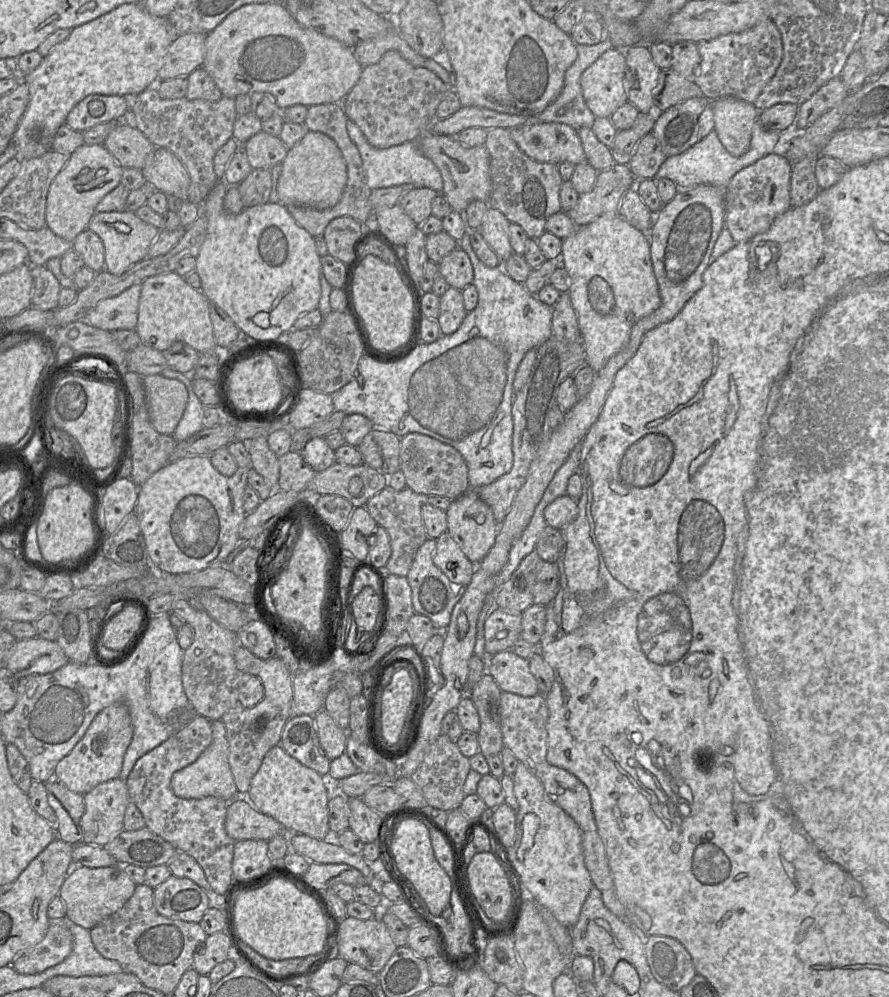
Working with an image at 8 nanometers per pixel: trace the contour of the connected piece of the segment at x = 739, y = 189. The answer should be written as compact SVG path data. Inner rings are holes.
M768 154L737 172L725 189L725 224L736 244L769 230L774 220L791 208L792 165L783 154Z

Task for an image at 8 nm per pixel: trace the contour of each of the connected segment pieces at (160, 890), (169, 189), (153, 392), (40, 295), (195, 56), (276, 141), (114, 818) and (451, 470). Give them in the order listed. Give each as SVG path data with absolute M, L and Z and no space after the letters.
M171 875L154 888L154 906L161 915L199 923L208 909L205 890L188 878Z
M156 147L152 159L141 172L147 185L166 195L186 201L190 178L181 161L169 150Z
M161 374L148 375L143 379L152 426L160 434L173 435L188 403L186 386Z
M45 265L31 266L33 292L31 306L41 310L55 310L59 307L58 299L61 290L59 280Z
M185 33L170 44L159 71L159 81L187 77L202 67L206 54L206 36L202 33Z
M263 131L252 136L241 147L253 169L270 170L274 165L281 164L288 152L288 148L279 137Z
M120 777L103 782L84 794L84 804L83 842L104 846L123 830L129 804L126 783Z
M409 433L401 438L400 461L406 487L416 493L439 495L455 500L471 489L468 467L462 454L454 447L430 436Z

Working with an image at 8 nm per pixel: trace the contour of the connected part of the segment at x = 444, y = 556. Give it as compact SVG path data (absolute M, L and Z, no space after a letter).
M447 531L436 539L433 561L452 583L464 587L470 583L476 568Z

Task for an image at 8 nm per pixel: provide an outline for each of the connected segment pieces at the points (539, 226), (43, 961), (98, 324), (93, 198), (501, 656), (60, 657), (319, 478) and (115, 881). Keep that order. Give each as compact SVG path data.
M485 128L485 146L490 155L491 193L489 207L502 212L510 222L520 225L529 238L538 239L546 230L548 218L561 211L560 189L564 180L558 164L540 162L524 153L507 128Z
M67 920L50 922L44 938L32 948L17 955L10 966L21 974L38 974L67 958L73 949L73 935L67 927Z
M141 284L132 285L118 296L101 300L96 305L96 307L86 315L84 320L79 320L79 321L85 321L86 323L88 323L93 327L106 331L135 330L138 320L138 306L139 306L140 294L141 294Z
M101 144L78 147L50 185L46 200L46 226L65 241L73 242L79 233L87 229L97 204L120 184L123 169Z
M510 649L488 656L487 670L504 692L531 697L539 694L536 679L529 669L528 660Z
M40 637L17 640L5 666L18 678L53 672L69 662L56 641Z
M335 462L316 473L309 484L309 492L312 499L323 494L342 496L356 508L365 506L369 499L387 486L388 476L369 465L352 466Z
M123 865L90 868L74 866L64 880L58 896L65 904L66 918L75 924L92 929L118 911L133 895L136 884L123 870Z

